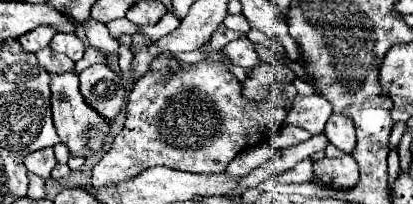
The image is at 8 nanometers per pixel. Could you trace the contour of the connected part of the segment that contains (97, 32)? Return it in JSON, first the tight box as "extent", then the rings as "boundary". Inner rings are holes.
{"extent":[81,19,119,51],"boundary":[[[85,19],[81,25],[85,29],[85,35],[87,35],[91,47],[99,47],[103,51],[117,51],[119,49],[117,39],[111,37],[111,33],[109,33],[105,23],[99,23],[95,19]]]}

